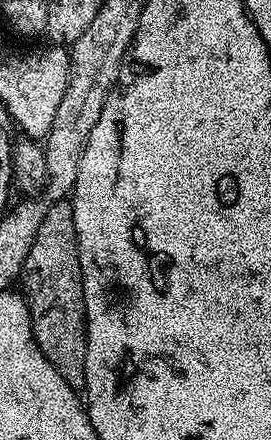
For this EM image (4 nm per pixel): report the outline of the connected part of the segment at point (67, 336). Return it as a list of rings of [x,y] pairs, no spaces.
[[[68,199],[50,203],[45,210],[45,217],[39,226],[39,234],[31,242],[31,250],[27,250],[27,258],[21,267],[19,277],[20,287],[29,305],[29,317],[33,327],[33,337],[43,350],[43,354],[55,367],[63,378],[78,390],[85,387],[85,291],[83,290],[83,274],[81,273],[81,259],[77,249],[77,235],[75,234],[75,218],[73,206]]]

